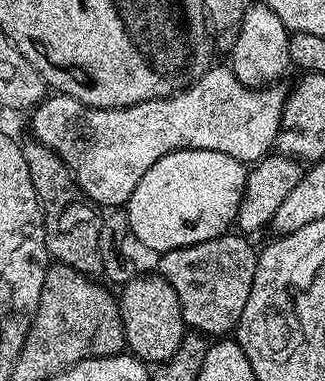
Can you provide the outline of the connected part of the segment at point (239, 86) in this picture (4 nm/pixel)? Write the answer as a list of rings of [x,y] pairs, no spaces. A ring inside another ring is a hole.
[[[213,67],[207,69],[194,84],[187,89],[171,93],[169,97],[159,97],[149,101],[139,101],[136,105],[121,109],[89,109],[78,99],[63,95],[48,95],[31,110],[32,134],[37,141],[50,147],[70,167],[70,171],[80,184],[80,189],[89,201],[97,206],[127,206],[138,179],[166,155],[179,149],[201,149],[202,151],[222,151],[245,163],[261,161],[273,152],[276,137],[280,133],[280,120],[284,110],[285,90],[273,83],[263,89],[246,87],[236,78],[231,68]]]

